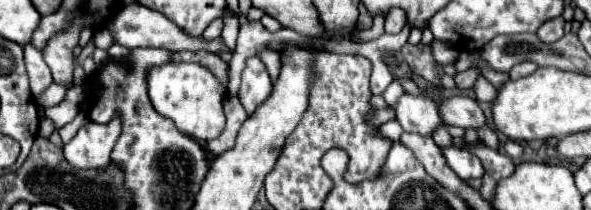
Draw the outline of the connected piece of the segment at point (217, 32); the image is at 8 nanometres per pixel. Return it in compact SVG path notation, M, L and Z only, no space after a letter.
M217 18L211 22L211 24L204 30L202 36L205 39L212 40L221 36L223 29L222 18Z

